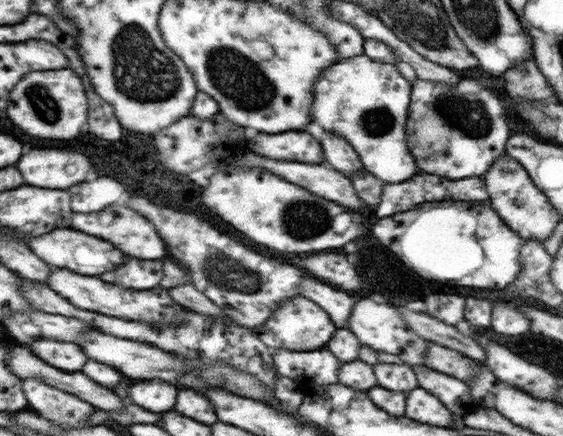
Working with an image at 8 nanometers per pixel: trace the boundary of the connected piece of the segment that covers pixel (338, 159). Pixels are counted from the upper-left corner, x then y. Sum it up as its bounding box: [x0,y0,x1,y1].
[323,132,365,176]

